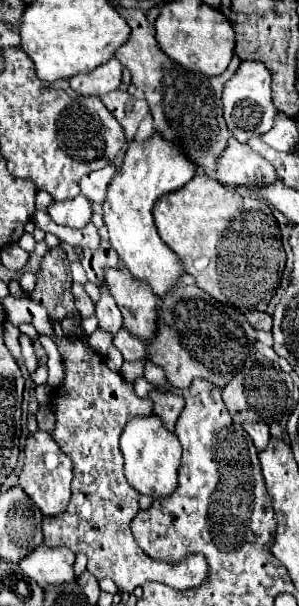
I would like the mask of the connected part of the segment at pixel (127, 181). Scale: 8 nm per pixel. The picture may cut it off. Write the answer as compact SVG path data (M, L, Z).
M153 134L149 142L129 144L103 202L103 220L109 230L113 250L119 254L131 276L145 280L157 298L163 298L181 282L185 268L177 254L173 254L159 238L153 224L153 206L161 196L181 190L193 178L193 174L195 166L191 166L191 162L187 162L187 158L183 158L183 154L179 154L171 142L163 142L159 134Z

